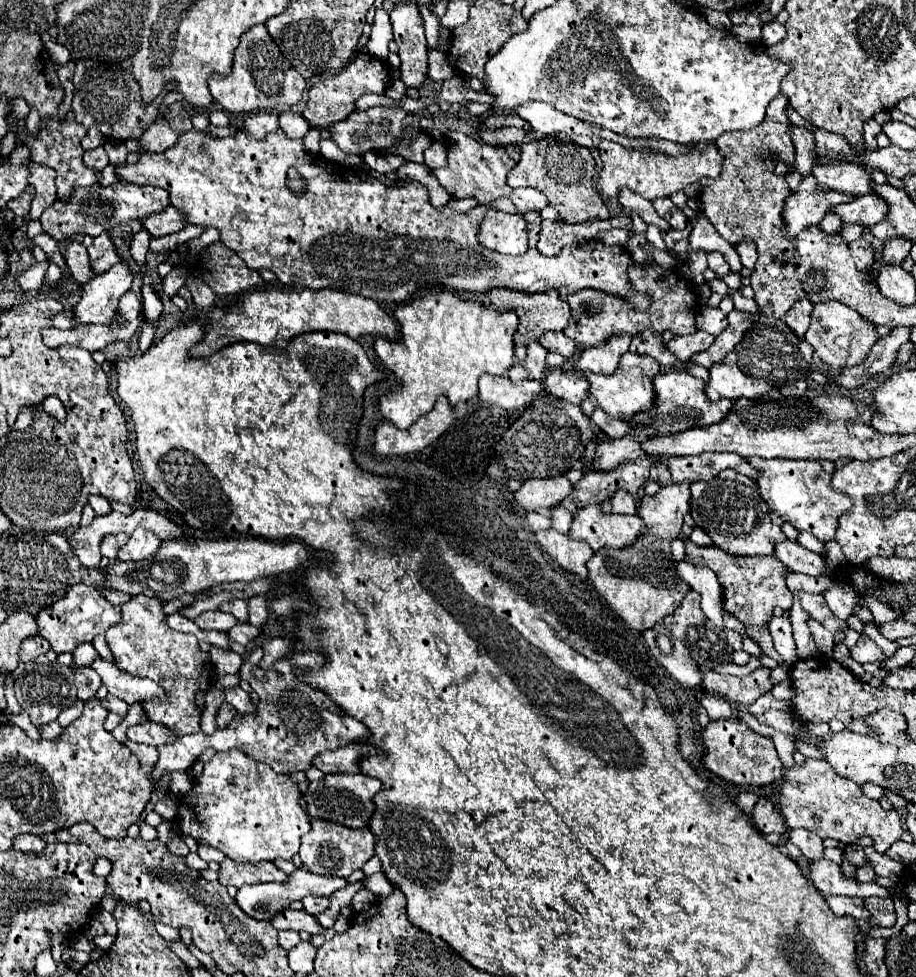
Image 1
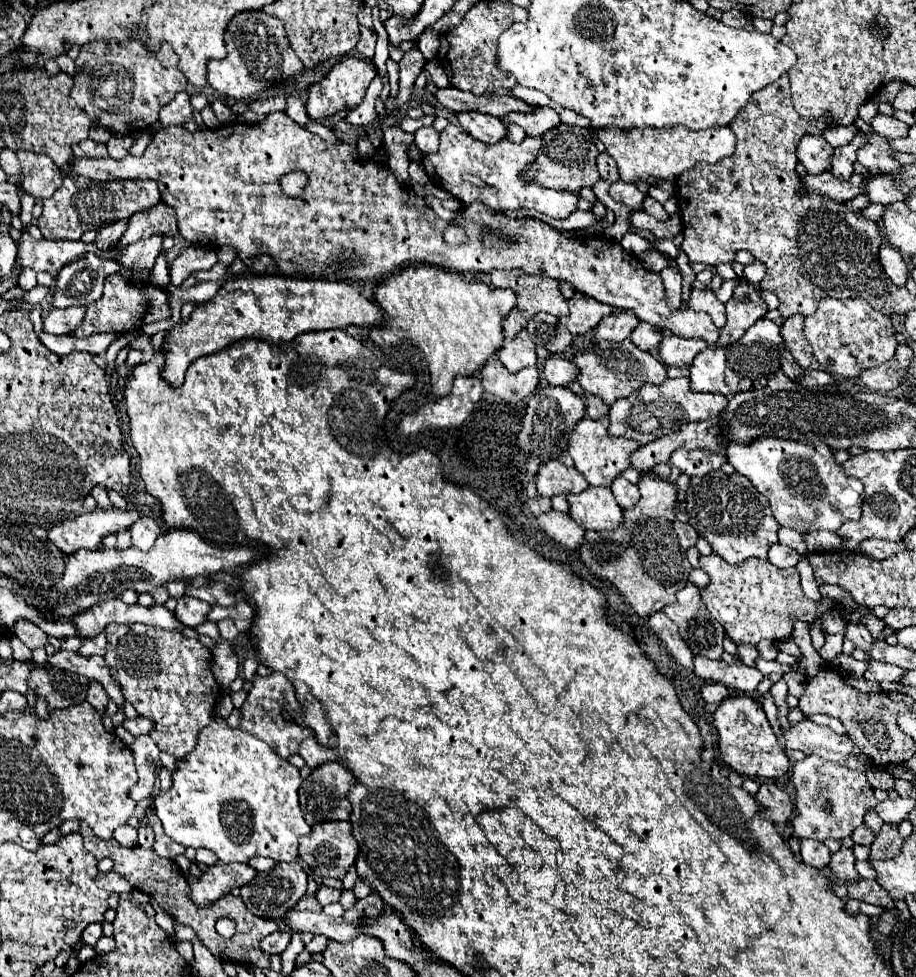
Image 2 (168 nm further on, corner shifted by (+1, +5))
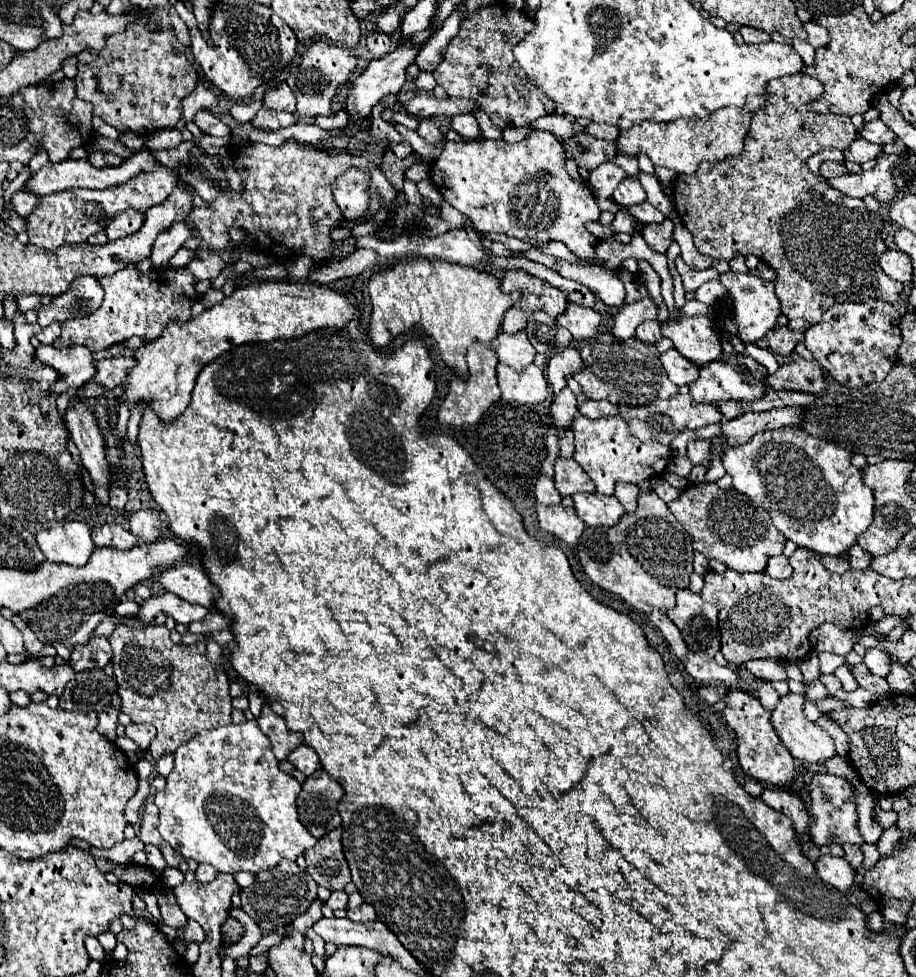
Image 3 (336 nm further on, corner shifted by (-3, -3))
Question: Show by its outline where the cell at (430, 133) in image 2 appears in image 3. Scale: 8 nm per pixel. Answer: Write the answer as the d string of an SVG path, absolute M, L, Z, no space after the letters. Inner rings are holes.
M423 118L421 124L419 124L419 128L417 128L417 132L419 132L419 136L421 136L423 140L427 140L427 142L431 142L431 144L437 144L437 142L443 140L443 134L439 132L439 128L433 124L431 118Z

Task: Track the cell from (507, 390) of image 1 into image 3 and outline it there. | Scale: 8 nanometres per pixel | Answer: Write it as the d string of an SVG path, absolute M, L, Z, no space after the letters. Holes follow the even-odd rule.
M501 362L497 366L497 380L503 392L499 402L507 402L515 406L535 406L535 404L545 402L549 394L545 374L535 364L517 372L511 366Z

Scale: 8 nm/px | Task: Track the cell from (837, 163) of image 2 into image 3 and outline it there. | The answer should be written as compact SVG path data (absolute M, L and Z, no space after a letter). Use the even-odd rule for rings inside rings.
M857 138L843 154L845 154L845 160L861 164L861 162L877 158L881 154L881 146L879 144L871 144L871 142L863 140L863 138Z

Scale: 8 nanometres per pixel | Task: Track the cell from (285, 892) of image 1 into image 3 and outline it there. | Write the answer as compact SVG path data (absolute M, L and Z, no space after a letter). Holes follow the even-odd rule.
M279 862L275 868L261 872L255 876L253 886L241 890L241 908L261 924L261 930L281 930L297 916L301 916L311 902L317 900L317 884L309 878L307 872L299 870L295 862Z

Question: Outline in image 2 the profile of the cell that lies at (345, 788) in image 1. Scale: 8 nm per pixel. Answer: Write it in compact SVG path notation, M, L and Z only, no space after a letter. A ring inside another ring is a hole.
M325 762L317 766L307 780L303 780L299 788L299 802L301 810L305 814L305 820L309 826L329 820L349 820L351 818L351 802L349 802L349 790L355 784L355 776L339 762Z

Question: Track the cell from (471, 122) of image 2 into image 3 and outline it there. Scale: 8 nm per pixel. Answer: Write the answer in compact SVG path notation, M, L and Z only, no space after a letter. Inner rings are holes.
M457 114L451 118L451 130L467 140L475 140L479 136L479 124L471 114Z

